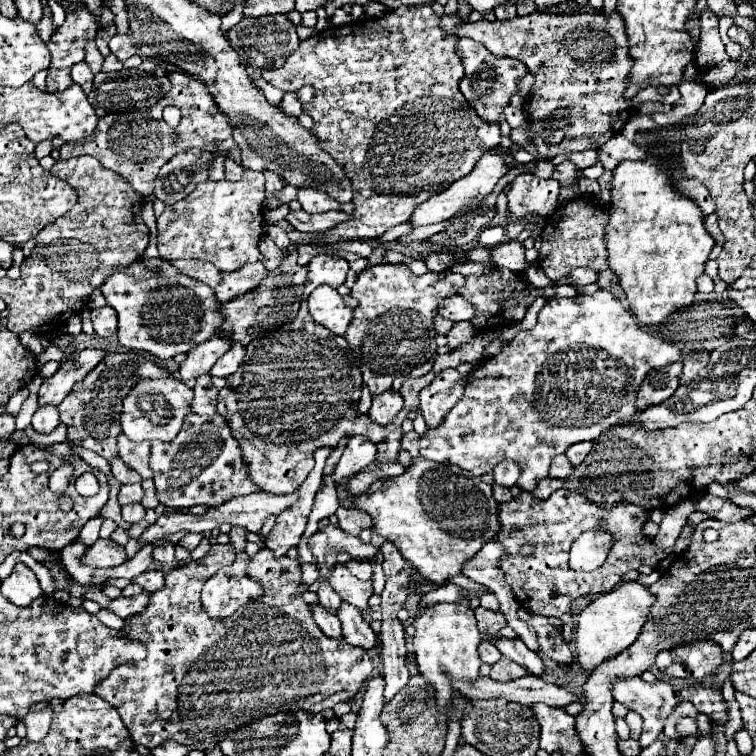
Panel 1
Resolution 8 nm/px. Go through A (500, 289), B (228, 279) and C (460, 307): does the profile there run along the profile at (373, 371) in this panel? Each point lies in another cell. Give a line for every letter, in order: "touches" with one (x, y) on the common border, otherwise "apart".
A: touches (461, 286)
B: apart
C: touches (441, 300)

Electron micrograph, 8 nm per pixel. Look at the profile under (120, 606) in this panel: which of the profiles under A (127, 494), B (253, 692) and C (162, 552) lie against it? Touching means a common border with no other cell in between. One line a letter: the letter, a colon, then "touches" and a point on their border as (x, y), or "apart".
A: apart
B: touches (141, 610)
C: apart

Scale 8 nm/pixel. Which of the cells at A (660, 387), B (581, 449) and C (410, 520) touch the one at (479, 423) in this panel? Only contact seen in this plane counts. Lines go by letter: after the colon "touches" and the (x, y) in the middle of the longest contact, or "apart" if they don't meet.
A: touches (645, 376)
B: touches (577, 442)
C: touches (450, 464)

